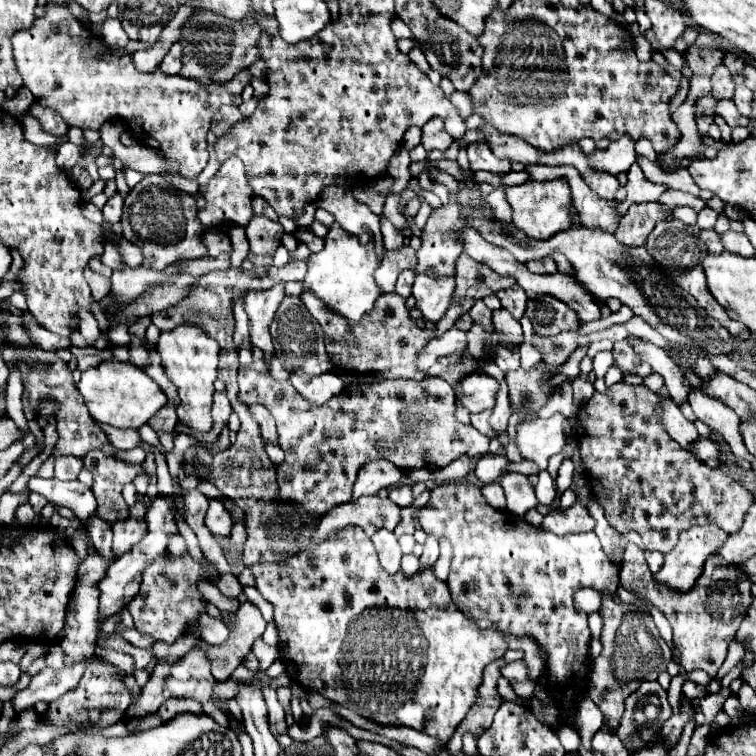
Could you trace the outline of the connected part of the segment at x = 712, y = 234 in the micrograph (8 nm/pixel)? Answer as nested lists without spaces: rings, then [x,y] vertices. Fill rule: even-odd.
[[[714,229],[702,231],[702,241],[706,243],[706,247],[708,247],[708,251],[710,251],[712,255],[718,255],[718,253],[722,253],[722,251],[724,251],[722,239],[720,239],[720,235],[718,235]]]

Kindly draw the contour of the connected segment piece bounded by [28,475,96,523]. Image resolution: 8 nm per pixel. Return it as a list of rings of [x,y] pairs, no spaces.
[[[34,475],[28,479],[28,489],[44,495],[50,503],[70,507],[72,511],[76,511],[82,523],[96,513],[96,499],[92,495],[92,489],[82,485],[80,481],[60,481],[56,477],[42,479]]]

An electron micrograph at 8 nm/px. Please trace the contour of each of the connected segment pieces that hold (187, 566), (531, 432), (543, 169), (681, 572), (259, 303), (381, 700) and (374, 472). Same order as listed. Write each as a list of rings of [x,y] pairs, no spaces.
[[[170,555],[160,557],[144,571],[140,593],[128,603],[128,611],[134,617],[136,629],[140,633],[150,633],[156,639],[172,643],[180,633],[186,631],[188,623],[194,621],[200,611],[204,611],[204,599],[196,589],[196,581],[214,577],[216,573],[218,571],[214,567],[202,569],[190,555],[184,559],[174,559]]]
[[[562,413],[552,415],[550,419],[534,419],[524,421],[516,427],[516,445],[524,459],[532,459],[544,471],[548,467],[548,459],[560,453],[566,445],[564,437],[564,421]]]
[[[530,165],[526,167],[530,179],[534,181],[548,181],[556,177],[566,177],[572,189],[574,197],[574,207],[580,215],[580,223],[586,227],[602,227],[610,233],[618,229],[620,215],[616,213],[616,207],[620,205],[618,201],[608,201],[600,199],[598,193],[594,193],[578,175],[578,171],[570,165],[558,165],[558,167],[548,167],[548,165]]]
[[[712,523],[682,531],[678,545],[666,555],[666,563],[654,579],[676,591],[688,591],[700,577],[706,559],[716,553],[726,539],[728,533]]]
[[[284,283],[274,285],[272,289],[266,291],[248,291],[244,301],[246,301],[246,313],[250,317],[250,339],[252,345],[260,347],[266,357],[272,355],[274,345],[270,337],[270,321],[274,319],[274,313],[284,299]]]
[[[350,526],[344,533],[331,538],[322,547],[302,551],[300,555],[288,558],[283,564],[257,563],[252,567],[252,575],[256,579],[256,589],[264,595],[266,601],[270,601],[274,605],[274,623],[276,623],[278,633],[280,633],[280,655],[282,655],[282,663],[286,667],[286,673],[290,675],[292,681],[298,681],[308,691],[318,691],[324,697],[340,703],[342,707],[348,707],[348,709],[356,711],[358,715],[362,715],[370,721],[376,721],[380,725],[398,723],[398,725],[408,725],[414,729],[426,729],[426,733],[436,735],[442,741],[442,745],[446,745],[450,741],[454,729],[460,725],[460,721],[466,717],[468,709],[474,705],[474,701],[478,697],[478,687],[482,681],[484,667],[488,663],[492,663],[494,659],[502,657],[508,649],[504,633],[500,633],[496,627],[480,629],[470,617],[464,617],[464,613],[460,613],[460,609],[456,609],[454,601],[450,599],[450,591],[448,591],[446,583],[440,581],[432,569],[424,569],[412,577],[406,577],[402,571],[396,575],[390,575],[388,571],[384,571],[380,561],[378,561],[373,543],[359,527]]]
[[[384,459],[368,461],[358,471],[358,479],[354,483],[354,497],[358,499],[362,495],[376,495],[384,487],[398,487],[404,483],[410,483],[408,471]]]

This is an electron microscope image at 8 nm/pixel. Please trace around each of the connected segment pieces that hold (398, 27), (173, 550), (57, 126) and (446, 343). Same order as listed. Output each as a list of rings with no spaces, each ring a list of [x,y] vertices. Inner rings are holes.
[[[395,17],[391,20],[391,28],[393,29],[393,31],[395,31],[397,39],[414,39],[414,36],[409,27],[398,17]]]
[[[175,535],[170,539],[168,552],[174,557],[182,557],[188,553],[185,540],[181,535]]]
[[[34,103],[32,105],[32,115],[40,121],[40,125],[46,129],[46,131],[50,131],[52,135],[64,135],[66,133],[66,123],[62,121],[62,117],[54,111],[54,109],[48,109],[48,107],[42,107],[42,105],[38,105],[38,103]]]
[[[452,327],[448,329],[448,333],[444,333],[440,339],[432,339],[426,349],[420,353],[420,371],[426,371],[438,357],[448,357],[454,353],[464,355],[468,351],[466,347],[466,331]]]

